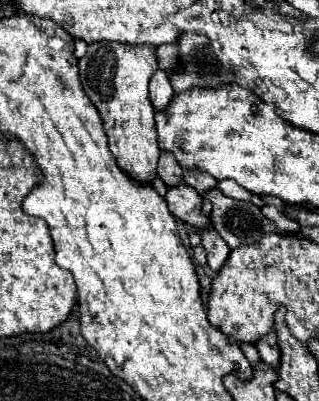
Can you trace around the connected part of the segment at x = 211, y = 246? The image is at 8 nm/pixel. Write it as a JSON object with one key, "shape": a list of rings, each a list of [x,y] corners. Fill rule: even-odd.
{"shape":[[[206,226],[200,230],[200,238],[202,238],[202,246],[206,250],[208,256],[208,266],[212,272],[218,272],[218,268],[222,268],[224,260],[230,254],[228,244],[218,236],[218,232],[214,232],[214,228]]]}

